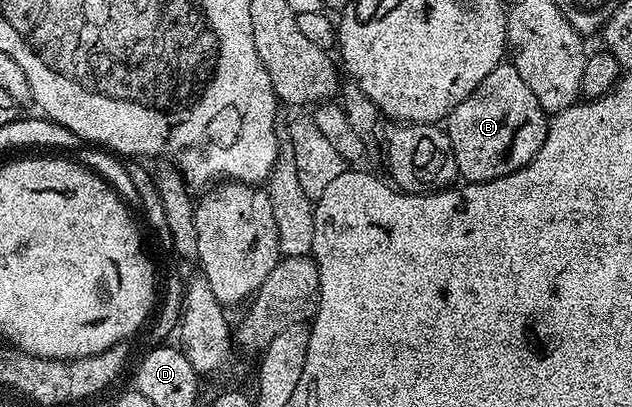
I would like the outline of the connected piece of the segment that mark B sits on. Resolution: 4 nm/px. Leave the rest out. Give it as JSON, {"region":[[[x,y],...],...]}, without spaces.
{"region":[[[503,62],[447,117],[447,131],[455,150],[457,174],[470,184],[503,178],[518,172],[539,154],[547,138],[550,117],[539,106],[539,98],[531,94],[527,82],[519,78],[512,63]]]}

